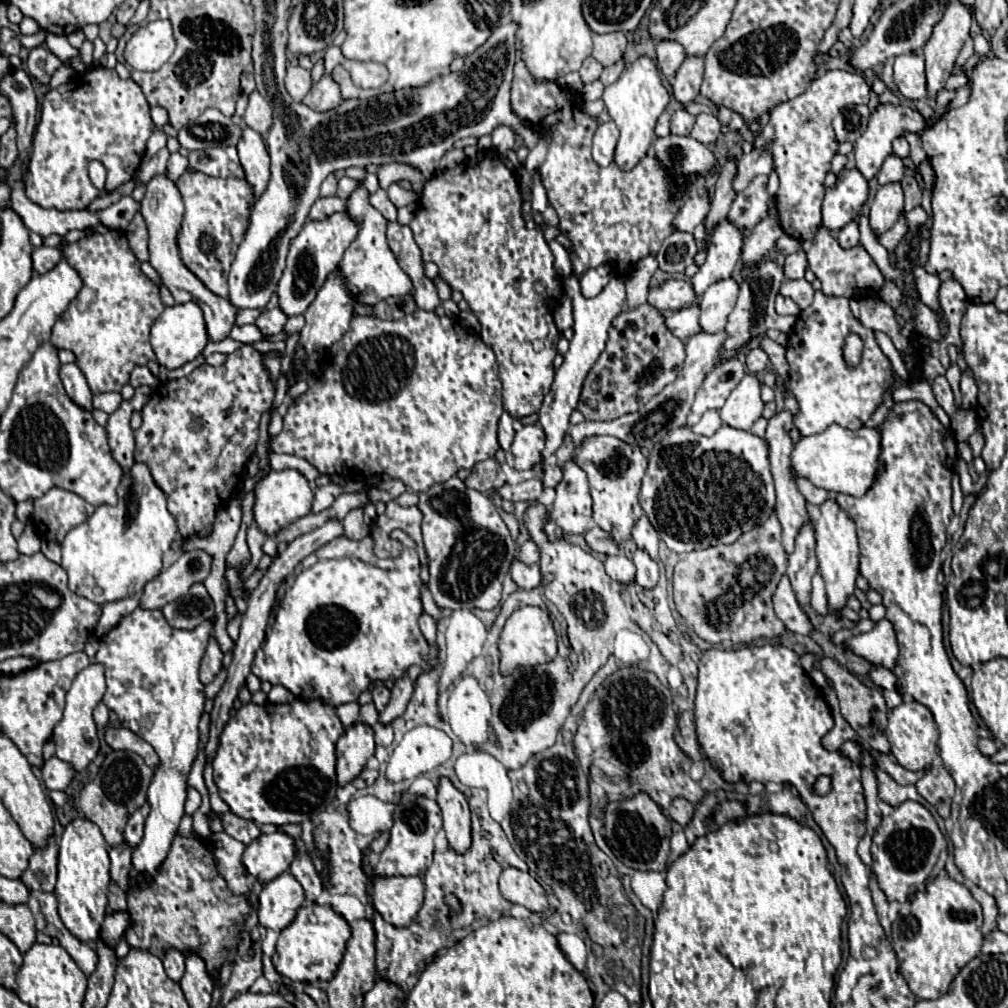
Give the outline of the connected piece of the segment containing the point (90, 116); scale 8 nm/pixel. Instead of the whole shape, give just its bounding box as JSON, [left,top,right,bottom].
[24,66,154,210]

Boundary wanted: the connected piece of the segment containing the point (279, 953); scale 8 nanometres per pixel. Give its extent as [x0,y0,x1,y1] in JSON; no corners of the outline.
[272,904,350,982]

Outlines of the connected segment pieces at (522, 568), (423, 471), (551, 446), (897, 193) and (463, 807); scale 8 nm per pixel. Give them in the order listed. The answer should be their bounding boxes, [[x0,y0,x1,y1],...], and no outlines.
[[510,558,540,590],[270,310,502,492],[538,275,626,460],[870,184,904,234],[436,778,470,852]]

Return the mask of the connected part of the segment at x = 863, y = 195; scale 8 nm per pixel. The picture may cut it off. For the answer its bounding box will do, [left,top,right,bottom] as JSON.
[822,168,868,230]

